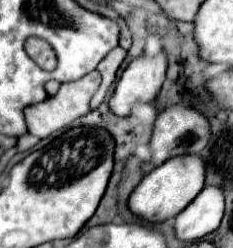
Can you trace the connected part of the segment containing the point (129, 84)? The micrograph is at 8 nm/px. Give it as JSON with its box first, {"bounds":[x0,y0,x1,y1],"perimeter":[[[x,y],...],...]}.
{"bounds":[109,50,167,116],"perimeter":[[[161,50],[155,56],[143,54],[135,58],[115,86],[113,98],[109,102],[111,110],[117,116],[129,116],[133,106],[155,100],[165,82],[165,74],[167,74],[165,50]]]}

